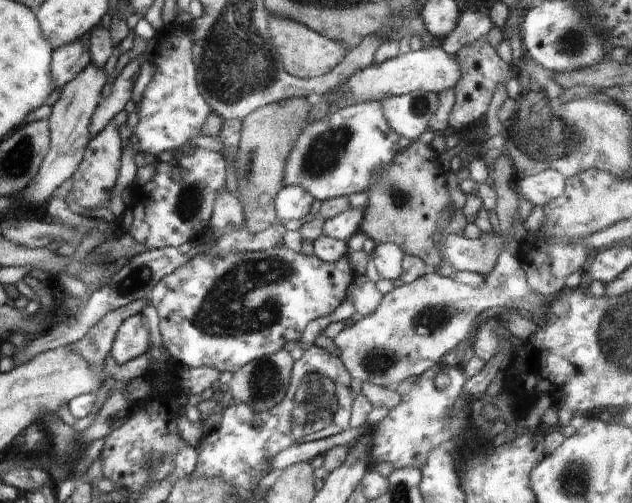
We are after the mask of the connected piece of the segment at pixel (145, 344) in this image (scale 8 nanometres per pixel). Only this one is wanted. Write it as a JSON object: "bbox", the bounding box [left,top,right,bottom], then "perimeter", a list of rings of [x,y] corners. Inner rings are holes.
{"bbox":[110,314,149,365],"perimeter":[[[143,314],[127,318],[117,330],[110,355],[117,365],[125,365],[149,350],[149,326]]]}

